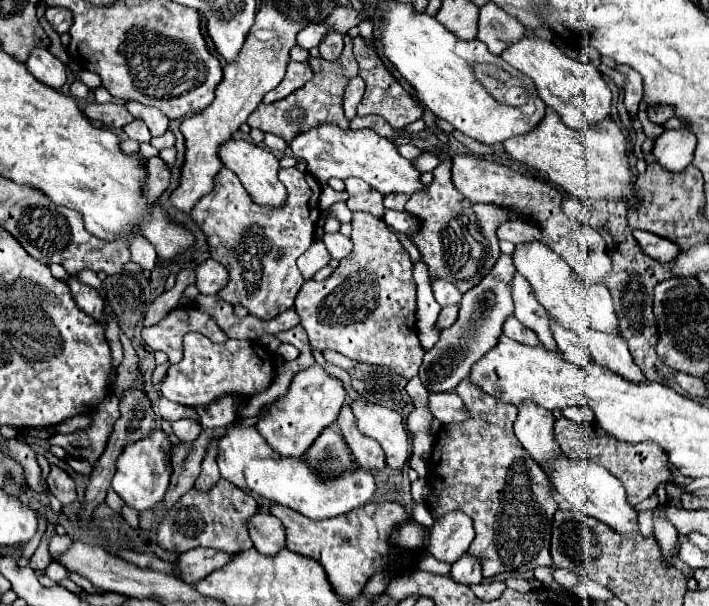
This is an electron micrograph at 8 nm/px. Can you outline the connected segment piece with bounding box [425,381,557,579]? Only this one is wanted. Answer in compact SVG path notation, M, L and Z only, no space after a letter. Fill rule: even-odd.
M461 381L461 385L455 387L455 393L463 399L471 417L461 423L443 425L435 435L433 451L427 463L427 479L431 483L431 493L425 499L427 509L433 517L459 509L473 519L477 535L469 547L469 553L481 559L485 579L505 571L533 571L539 565L553 567L549 539L557 501L553 499L553 487L549 485L549 479L545 473L541 473L541 467L533 461L533 457L521 449L521 443L513 433L517 409L513 409L513 405L501 405L499 401L493 401L493 397L485 397L485 393L481 393L481 389L473 389L469 381Z

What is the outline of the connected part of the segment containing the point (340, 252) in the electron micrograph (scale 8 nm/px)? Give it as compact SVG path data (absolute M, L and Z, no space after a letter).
M339 231L337 233L325 233L323 241L325 241L325 245L327 245L333 259L343 259L353 251L351 237L347 237L347 235L339 233Z

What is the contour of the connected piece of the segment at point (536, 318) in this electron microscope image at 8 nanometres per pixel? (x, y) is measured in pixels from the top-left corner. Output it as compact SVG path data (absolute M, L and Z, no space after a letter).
M515 273L513 277L513 301L515 301L515 317L529 329L533 329L537 333L537 337L541 339L541 345L549 351L557 351L557 343L553 339L553 331L549 327L549 317L545 313L545 309L541 309L541 305L537 305L537 301L533 301L533 291L529 289L529 283Z

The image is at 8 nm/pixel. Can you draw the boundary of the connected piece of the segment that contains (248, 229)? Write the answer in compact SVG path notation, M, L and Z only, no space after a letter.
M227 167L215 175L211 193L201 197L191 209L195 223L209 239L213 259L229 269L231 279L219 293L221 299L231 305L243 305L259 319L273 319L293 307L303 285L295 259L311 247L321 215L319 201L313 197L313 189L307 181L307 173L301 173L295 167L280 168L278 178L289 193L283 209L273 211L253 205L239 179Z

